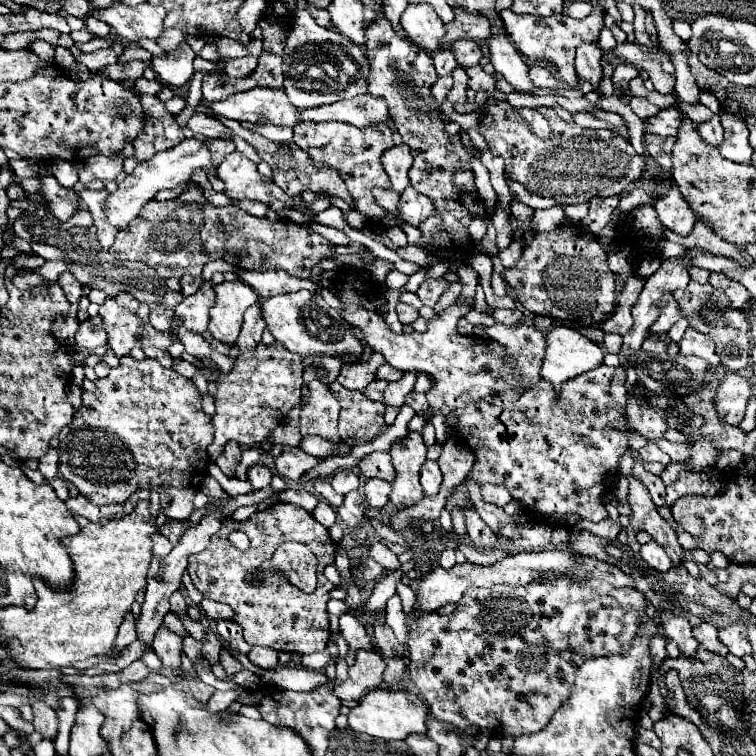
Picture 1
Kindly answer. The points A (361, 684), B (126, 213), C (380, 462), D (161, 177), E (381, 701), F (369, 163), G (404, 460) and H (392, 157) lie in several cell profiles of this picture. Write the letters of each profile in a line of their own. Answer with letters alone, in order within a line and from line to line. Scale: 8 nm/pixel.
A
B D
C
E
F
G
H

